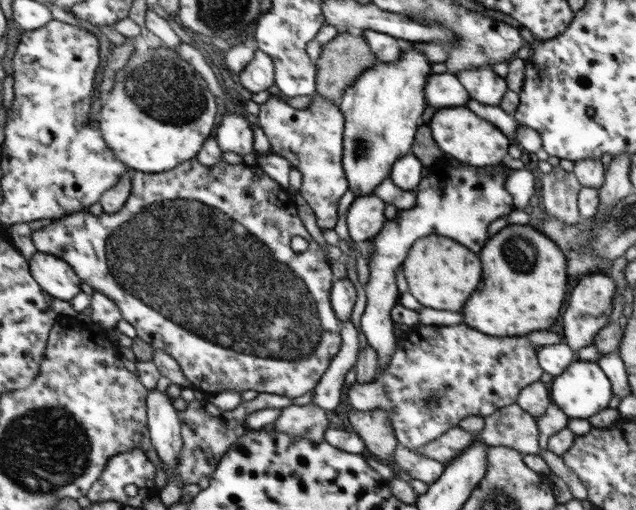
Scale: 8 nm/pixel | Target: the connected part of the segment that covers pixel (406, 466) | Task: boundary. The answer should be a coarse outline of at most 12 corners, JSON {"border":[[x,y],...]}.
{"border":[[398,445],[394,461],[411,480],[433,484],[446,466]]}

